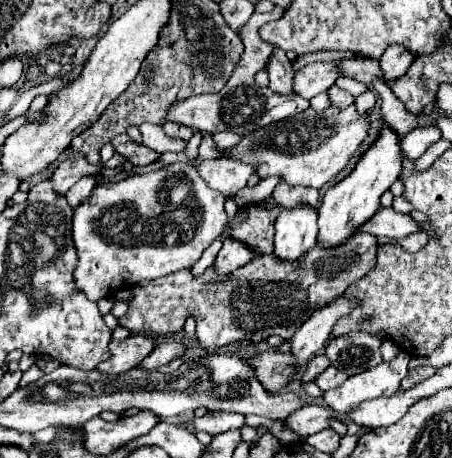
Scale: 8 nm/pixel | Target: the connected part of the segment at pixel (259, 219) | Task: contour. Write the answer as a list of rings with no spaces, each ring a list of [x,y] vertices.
[[[251,204],[245,208],[245,216],[231,228],[229,236],[233,240],[241,240],[243,244],[249,244],[249,248],[257,254],[271,254],[273,252],[273,224],[277,216],[283,212],[283,206],[277,206],[273,210],[259,208],[257,204]]]

